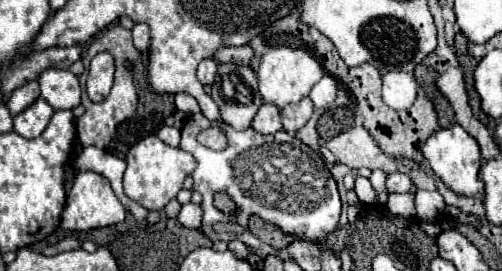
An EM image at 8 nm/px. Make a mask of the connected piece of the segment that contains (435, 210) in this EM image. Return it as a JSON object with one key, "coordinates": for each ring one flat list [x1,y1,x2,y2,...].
{"coordinates":[[415,190,415,210,419,220,435,220,445,210,443,196,437,190]]}

